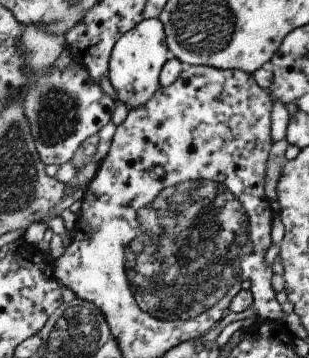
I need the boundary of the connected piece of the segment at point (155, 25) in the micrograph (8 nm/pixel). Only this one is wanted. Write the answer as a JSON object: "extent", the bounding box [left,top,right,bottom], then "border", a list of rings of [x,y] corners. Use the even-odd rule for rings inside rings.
{"extent":[106,18,170,110],"border":[[[158,18],[143,19],[123,34],[111,51],[106,74],[115,89],[117,101],[130,110],[143,106],[160,87],[160,72],[170,57],[164,28]]]}

